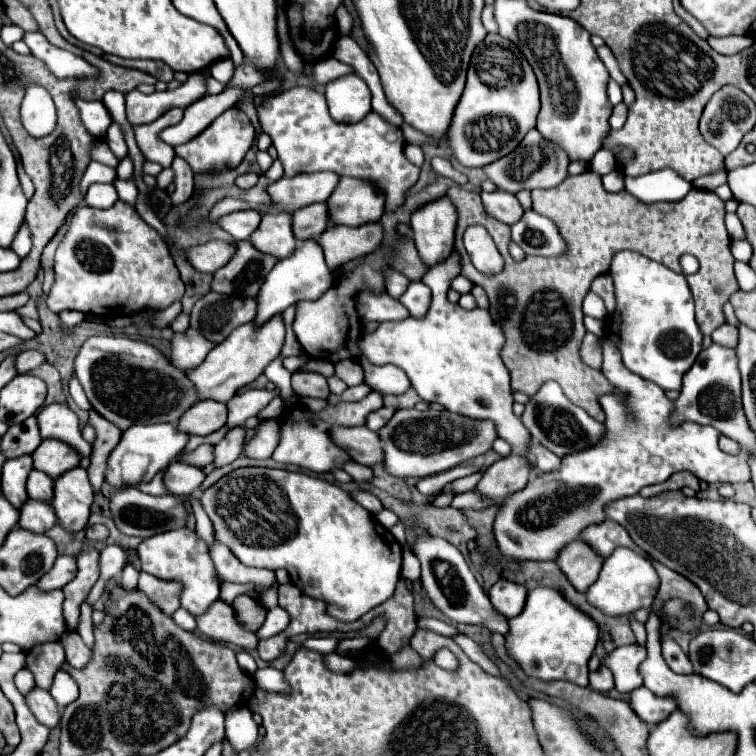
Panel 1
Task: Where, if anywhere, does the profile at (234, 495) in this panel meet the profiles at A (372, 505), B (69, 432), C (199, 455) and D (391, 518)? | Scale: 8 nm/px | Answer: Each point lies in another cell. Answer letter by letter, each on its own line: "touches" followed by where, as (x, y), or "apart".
A: touches (360, 504)
B: apart
C: apart
D: touches (379, 523)

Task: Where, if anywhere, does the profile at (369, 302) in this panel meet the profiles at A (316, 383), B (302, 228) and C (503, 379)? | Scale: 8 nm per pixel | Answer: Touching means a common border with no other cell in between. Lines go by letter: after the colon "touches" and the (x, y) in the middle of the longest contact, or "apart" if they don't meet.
A: apart
B: apart
C: touches (395, 321)

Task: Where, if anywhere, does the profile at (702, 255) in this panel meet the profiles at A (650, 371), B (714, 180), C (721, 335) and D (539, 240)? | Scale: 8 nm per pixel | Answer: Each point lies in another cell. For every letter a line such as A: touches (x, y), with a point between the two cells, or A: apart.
A: touches (646, 257)
B: touches (704, 189)
C: touches (717, 328)
D: touches (558, 231)

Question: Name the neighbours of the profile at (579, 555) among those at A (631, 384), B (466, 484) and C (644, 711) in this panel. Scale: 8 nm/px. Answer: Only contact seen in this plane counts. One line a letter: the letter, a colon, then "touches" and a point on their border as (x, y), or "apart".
A: touches (565, 547)
B: apart
C: apart

